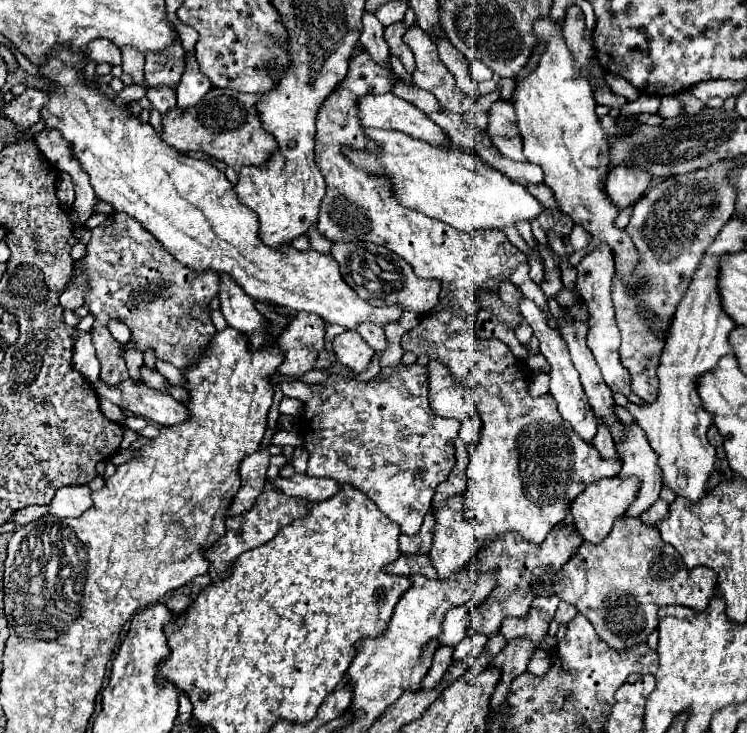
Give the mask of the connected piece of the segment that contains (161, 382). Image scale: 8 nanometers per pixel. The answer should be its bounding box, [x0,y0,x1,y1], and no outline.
[141,368,169,394]

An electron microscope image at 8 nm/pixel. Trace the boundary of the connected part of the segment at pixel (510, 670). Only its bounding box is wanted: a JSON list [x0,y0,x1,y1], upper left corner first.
[489,638,533,714]

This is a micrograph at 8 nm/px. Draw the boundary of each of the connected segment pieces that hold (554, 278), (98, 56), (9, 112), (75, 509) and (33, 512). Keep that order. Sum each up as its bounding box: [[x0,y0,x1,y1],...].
[[539,246,563,300],[87,38,121,66],[1,88,47,128],[49,486,91,516],[11,506,47,524]]

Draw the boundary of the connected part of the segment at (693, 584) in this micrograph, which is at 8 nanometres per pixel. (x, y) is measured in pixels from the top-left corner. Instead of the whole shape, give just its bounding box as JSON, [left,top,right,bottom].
[553,518,717,650]

